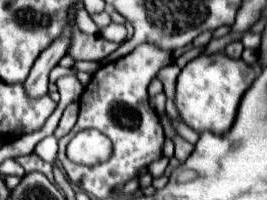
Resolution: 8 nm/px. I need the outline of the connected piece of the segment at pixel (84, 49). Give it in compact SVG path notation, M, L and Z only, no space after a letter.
M73 30L71 32L71 44L67 48L67 54L73 60L103 60L105 56L109 56L111 52L115 52L121 44L115 42L103 42L101 36L87 36L83 32Z

